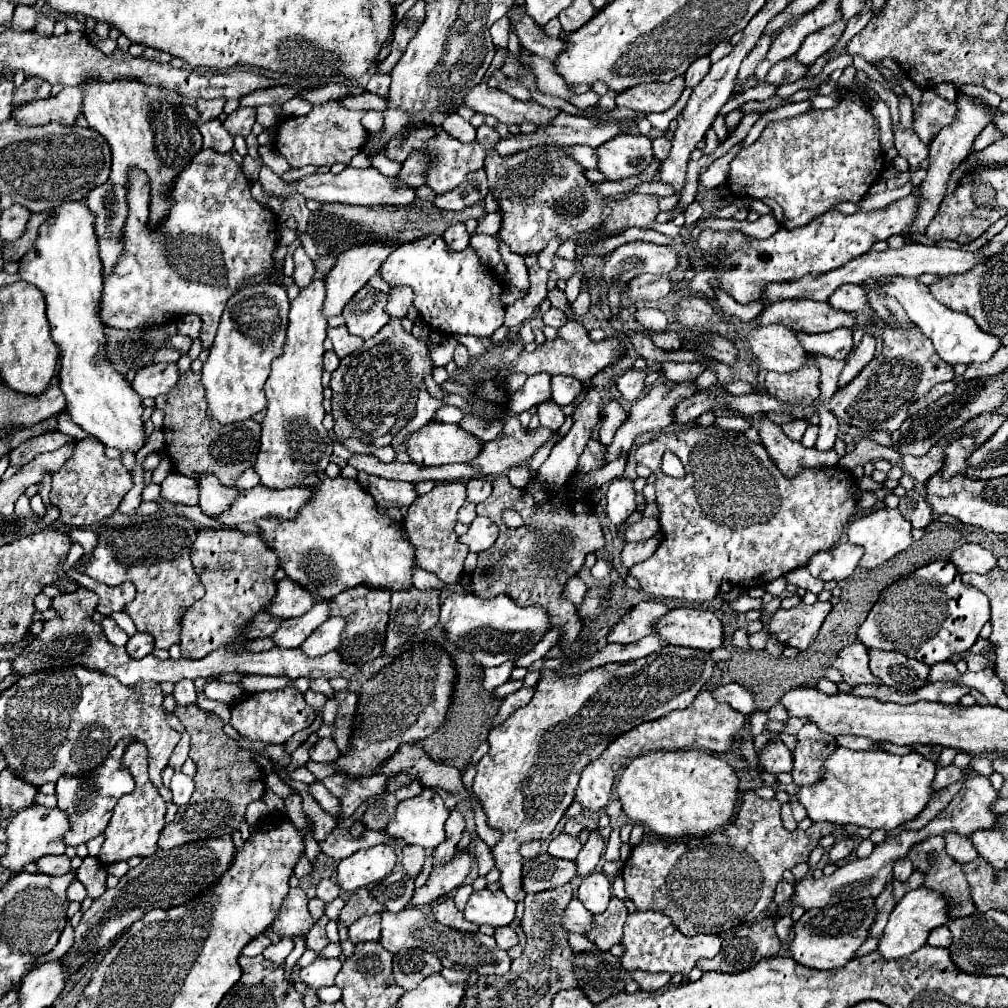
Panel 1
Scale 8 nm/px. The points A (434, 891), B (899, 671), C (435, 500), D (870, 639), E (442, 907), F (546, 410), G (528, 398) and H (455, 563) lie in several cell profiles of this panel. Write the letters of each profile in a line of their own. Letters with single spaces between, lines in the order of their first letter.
A
B
C H
D
E
F
G

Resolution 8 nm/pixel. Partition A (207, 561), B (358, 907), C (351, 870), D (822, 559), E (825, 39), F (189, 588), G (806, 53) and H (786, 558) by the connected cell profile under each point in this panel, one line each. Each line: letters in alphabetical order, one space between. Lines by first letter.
A
B
C
D
E G
F
H

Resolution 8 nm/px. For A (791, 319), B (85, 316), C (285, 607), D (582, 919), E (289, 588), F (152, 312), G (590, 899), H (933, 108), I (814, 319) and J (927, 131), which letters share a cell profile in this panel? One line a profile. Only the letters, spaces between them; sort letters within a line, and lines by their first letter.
A I
B
C E
D
F
G
H J

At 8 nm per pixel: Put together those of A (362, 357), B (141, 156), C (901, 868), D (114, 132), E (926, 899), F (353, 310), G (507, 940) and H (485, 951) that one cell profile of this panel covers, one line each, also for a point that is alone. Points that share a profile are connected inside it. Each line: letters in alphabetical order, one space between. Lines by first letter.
A
B D
C
E
F
G
H

